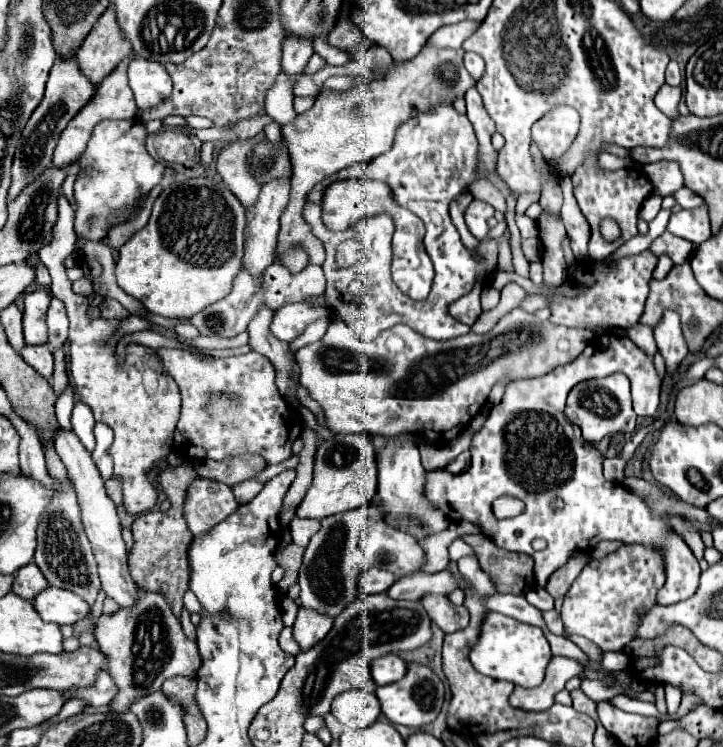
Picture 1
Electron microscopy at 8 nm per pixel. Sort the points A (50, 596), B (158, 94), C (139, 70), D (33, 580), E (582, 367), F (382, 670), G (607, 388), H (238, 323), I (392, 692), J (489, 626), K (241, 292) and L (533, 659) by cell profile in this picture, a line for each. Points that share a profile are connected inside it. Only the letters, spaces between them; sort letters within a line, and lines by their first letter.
A
B C
D
E
F
G
H K
I
J L

